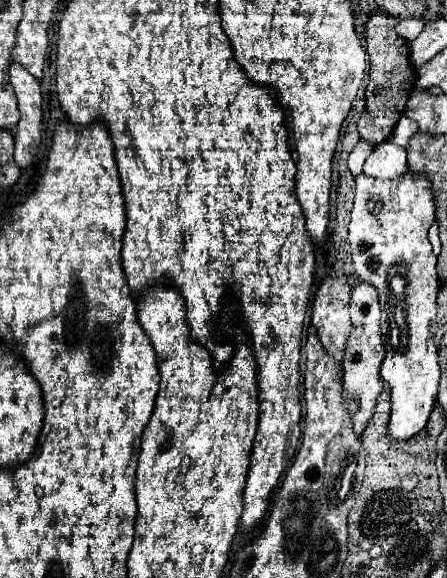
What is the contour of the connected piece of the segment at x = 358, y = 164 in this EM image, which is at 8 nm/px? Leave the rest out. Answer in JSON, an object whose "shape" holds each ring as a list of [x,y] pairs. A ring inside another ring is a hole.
{"shape":[[[365,140],[357,142],[357,146],[349,154],[349,170],[351,170],[353,176],[359,176],[363,172],[363,164],[365,164],[367,156],[371,154],[371,150],[373,150],[371,142],[365,142]]]}

